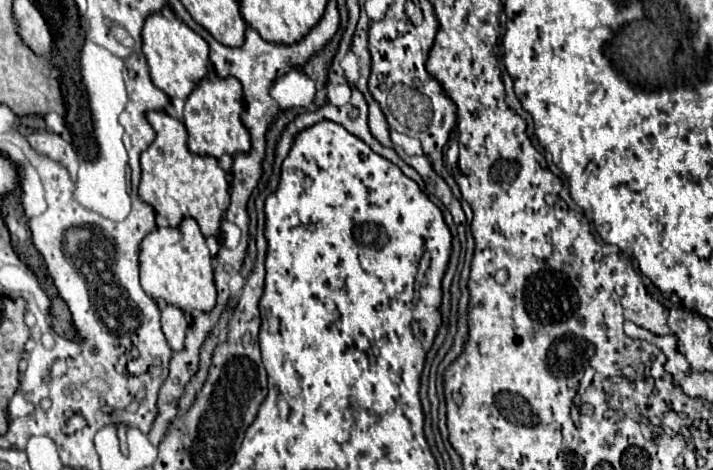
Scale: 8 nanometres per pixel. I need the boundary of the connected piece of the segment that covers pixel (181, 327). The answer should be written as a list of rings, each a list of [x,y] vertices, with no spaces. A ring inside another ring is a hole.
[[[160,303],[160,319],[162,319],[162,333],[166,335],[168,345],[172,351],[180,351],[184,347],[184,337],[188,329],[188,321],[184,313],[168,303]]]

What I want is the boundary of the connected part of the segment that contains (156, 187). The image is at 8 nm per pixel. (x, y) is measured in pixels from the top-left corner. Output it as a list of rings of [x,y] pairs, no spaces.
[[[148,111],[148,123],[152,125],[156,139],[140,155],[142,179],[140,179],[140,197],[154,207],[156,213],[168,219],[170,227],[176,227],[184,217],[192,217],[204,237],[218,235],[220,221],[228,209],[228,179],[226,173],[218,167],[218,161],[210,155],[194,155],[186,145],[184,123],[166,111]]]

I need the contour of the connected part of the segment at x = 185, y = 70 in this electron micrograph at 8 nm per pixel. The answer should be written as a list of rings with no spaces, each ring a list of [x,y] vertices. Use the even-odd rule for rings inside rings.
[[[162,13],[148,15],[142,27],[142,53],[154,85],[168,97],[186,99],[192,85],[196,85],[200,77],[208,75],[208,45],[180,19],[166,19]]]

